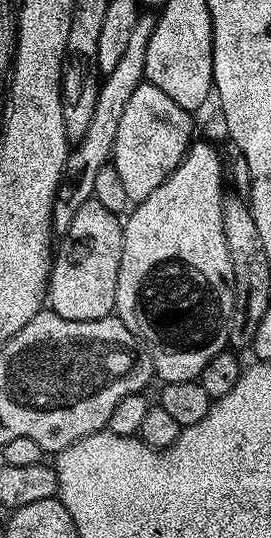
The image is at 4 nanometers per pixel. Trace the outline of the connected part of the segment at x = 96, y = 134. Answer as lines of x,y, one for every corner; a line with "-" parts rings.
156,16
137,19
134,30
130,34
130,42
122,53
122,58
114,70
108,72
100,85
98,102
94,106
94,118
90,118
90,126
86,134
75,141
74,147
69,151
68,160
64,164
64,174
56,188
56,197
52,207
52,231
63,234
68,231
70,222
74,222
74,214
82,207
82,202
93,199
94,182
98,179
98,172
109,167
112,158
112,147
118,138
118,122
122,122
122,110
126,110
126,102
130,102
130,94
144,80
144,67
146,66
146,46
150,42
150,34
156,25

